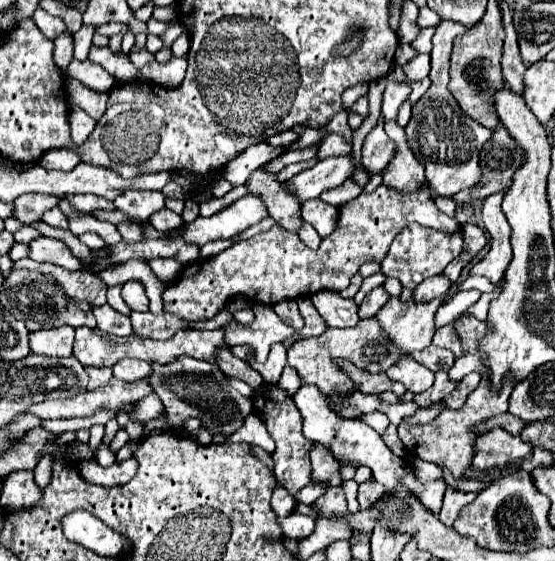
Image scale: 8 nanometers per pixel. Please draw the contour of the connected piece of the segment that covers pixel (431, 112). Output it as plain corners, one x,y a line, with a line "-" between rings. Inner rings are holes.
440,20
440,24
436,26
436,34
432,38
434,48
430,52
430,56
432,56
432,70
430,70
432,86
430,86
430,92
426,92
414,104
412,118
410,118
408,126
404,128
412,152
426,166
428,186
434,190
436,196
448,196
448,198
452,198
460,190
466,190
466,188
472,188
478,184
480,150
482,150
484,142
492,136
492,132
488,128
480,126
466,112
462,112
462,108
458,106
458,102
454,100
454,96
448,90
450,52
452,52
454,38
460,36
462,32
466,32
466,26
452,22
452,20
-
426,134
432,134
432,144
426,140

